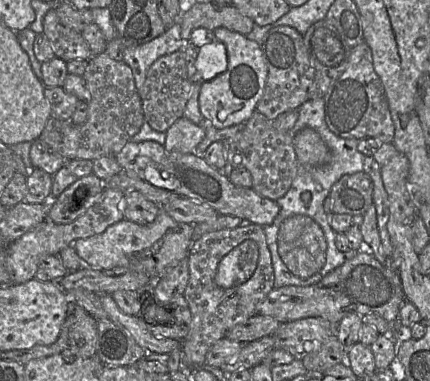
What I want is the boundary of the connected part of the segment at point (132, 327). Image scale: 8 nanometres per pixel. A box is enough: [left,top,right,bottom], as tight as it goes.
[101,294,182,354]

